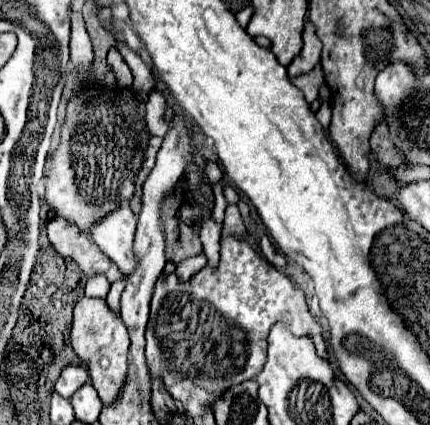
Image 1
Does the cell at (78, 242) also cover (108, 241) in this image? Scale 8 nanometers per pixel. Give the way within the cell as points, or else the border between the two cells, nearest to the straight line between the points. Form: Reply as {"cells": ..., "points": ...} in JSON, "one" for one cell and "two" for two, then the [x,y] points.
{"cells":"two","points":[[91,238],[92,242],[95,242],[96,246],[99,246],[99,249],[112,262],[115,262],[121,273],[124,274]]}

